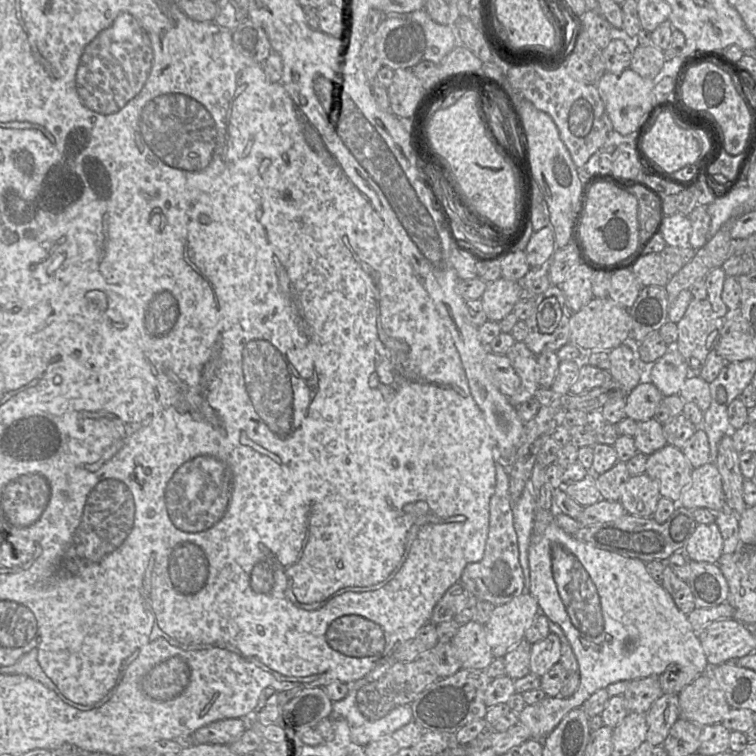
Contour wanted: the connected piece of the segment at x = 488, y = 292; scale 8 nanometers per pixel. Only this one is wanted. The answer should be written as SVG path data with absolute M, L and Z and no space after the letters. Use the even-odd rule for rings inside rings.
M499 278L488 283L481 301L488 320L499 322L513 311L522 291L521 282Z

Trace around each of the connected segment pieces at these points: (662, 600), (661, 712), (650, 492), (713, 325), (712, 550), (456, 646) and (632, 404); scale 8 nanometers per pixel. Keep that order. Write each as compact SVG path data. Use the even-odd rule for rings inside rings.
M552 519L541 534L534 534L534 528L531 538L531 543L528 552L529 570L530 570L530 585L528 592L537 601L540 613L545 615L549 621L557 624L567 637L574 654L579 664L580 683L575 693L568 697L546 697L542 701L526 705L525 708L518 713L519 723L526 726L532 733L532 738L543 739L560 723L560 721L573 709L581 708L584 702L597 690L606 689L607 686L619 681L632 681L648 676L659 676L670 664L681 664L683 666L693 666L698 673L707 673L710 665L707 661L704 650L701 646L698 633L695 632L688 621L686 614L681 612L676 606L671 595L658 584L648 573L646 563L638 560L627 558L616 553L598 549L590 543L583 542L575 538L573 535L566 533L559 527L555 519Z
M663 693L646 712L646 742L654 747L662 746L679 717L677 694Z
M644 473L629 478L624 485L619 502L627 514L652 517L660 498L657 482Z
M692 299L676 325L678 337L674 346L694 376L698 376L709 353L716 350L723 318L715 313L708 299Z
M715 523L698 524L683 552L691 561L718 563L722 549L723 538L718 526Z
M473 620L460 625L451 644L463 669L486 670L495 658L487 642L485 625Z
M643 379L626 396L626 417L636 422L652 419L663 398L663 395L648 379Z

